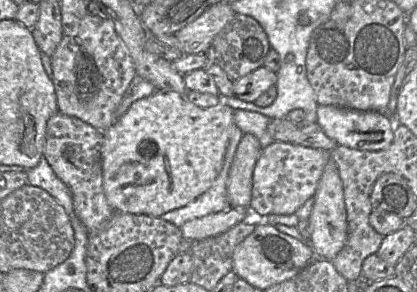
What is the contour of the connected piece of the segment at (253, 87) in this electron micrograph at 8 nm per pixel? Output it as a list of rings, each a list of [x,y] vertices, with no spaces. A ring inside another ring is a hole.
[[[262,66],[233,82],[233,96],[254,103],[268,88],[276,86],[276,82],[276,73]]]

